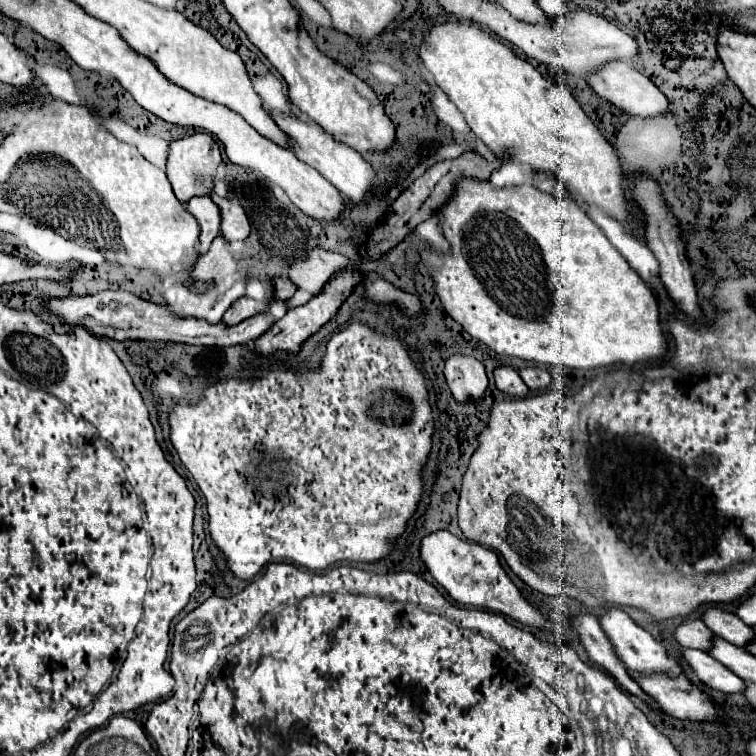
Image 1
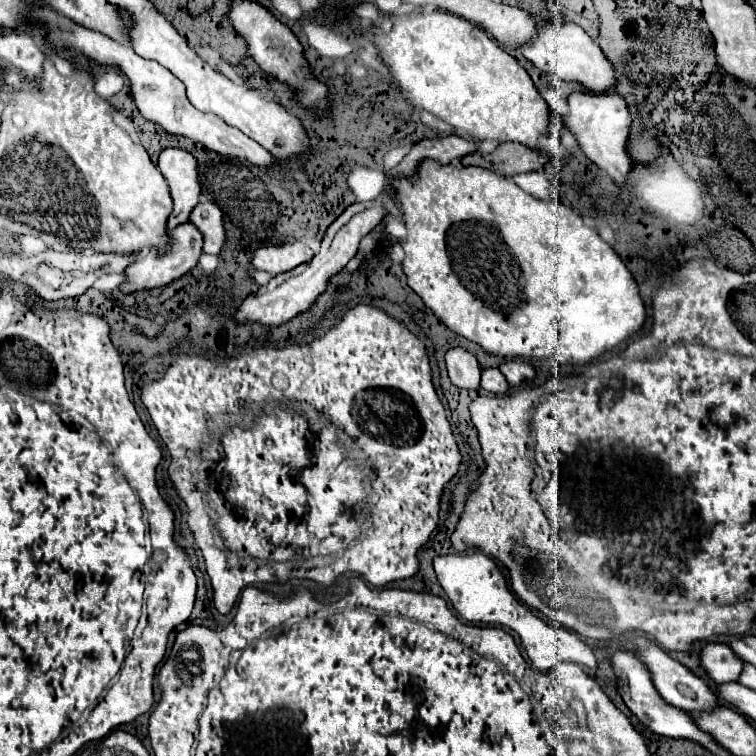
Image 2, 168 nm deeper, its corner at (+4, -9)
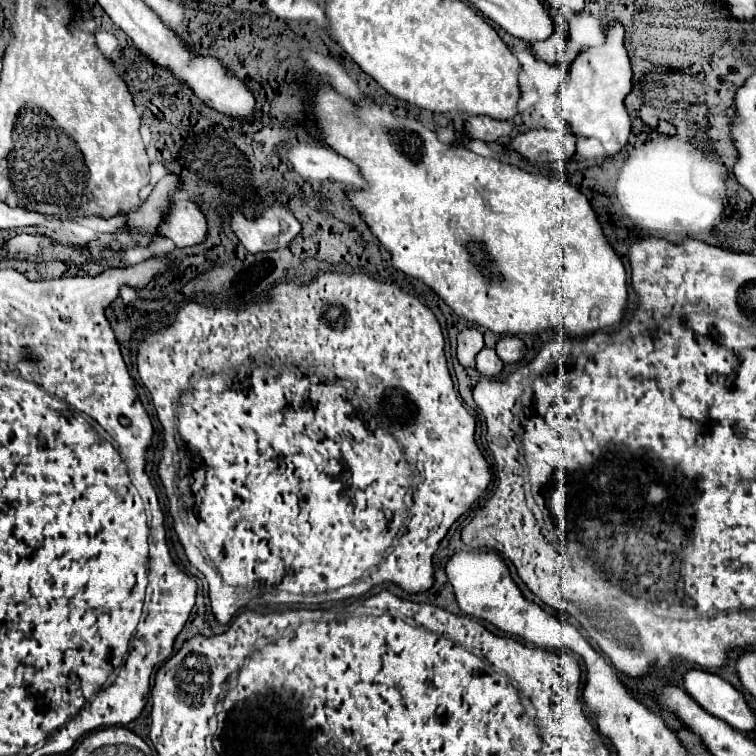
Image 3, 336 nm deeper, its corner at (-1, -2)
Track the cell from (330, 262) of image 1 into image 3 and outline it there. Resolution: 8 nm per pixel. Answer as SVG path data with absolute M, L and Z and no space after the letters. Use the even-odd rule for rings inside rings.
M272 205L256 221L232 213L232 231L250 253L268 253L288 247L300 233L302 225L282 205Z

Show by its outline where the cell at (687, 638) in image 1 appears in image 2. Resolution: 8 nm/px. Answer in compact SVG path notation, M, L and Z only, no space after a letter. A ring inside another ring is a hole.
M707 644L701 652L701 664L717 684L739 682L743 660L725 644Z

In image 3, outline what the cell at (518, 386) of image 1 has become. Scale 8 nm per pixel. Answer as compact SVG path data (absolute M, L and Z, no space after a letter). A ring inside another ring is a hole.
M482 349L482 353L476 357L476 369L486 377L498 377L504 369L504 363L494 349Z

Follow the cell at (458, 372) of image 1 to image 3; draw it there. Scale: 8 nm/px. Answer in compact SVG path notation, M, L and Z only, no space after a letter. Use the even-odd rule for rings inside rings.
M464 329L458 333L458 361L462 367L470 369L476 365L476 355L484 349L482 333L476 329Z

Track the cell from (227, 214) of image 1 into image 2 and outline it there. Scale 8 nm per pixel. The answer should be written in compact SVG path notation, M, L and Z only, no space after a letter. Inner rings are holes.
M201 202L191 210L189 220L199 228L203 234L203 252L205 254L219 254L225 244L225 226L223 214L213 202Z

